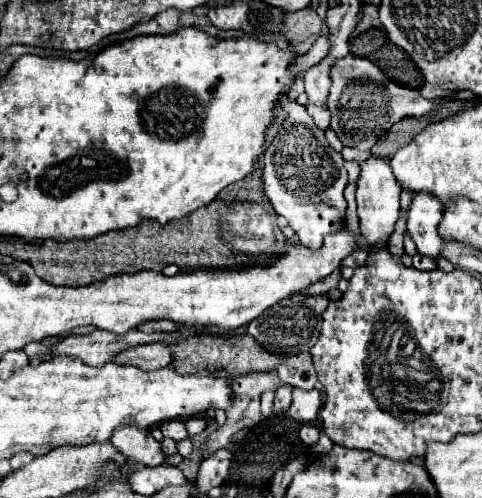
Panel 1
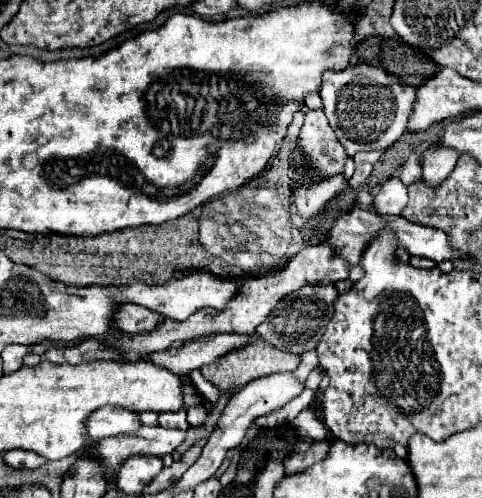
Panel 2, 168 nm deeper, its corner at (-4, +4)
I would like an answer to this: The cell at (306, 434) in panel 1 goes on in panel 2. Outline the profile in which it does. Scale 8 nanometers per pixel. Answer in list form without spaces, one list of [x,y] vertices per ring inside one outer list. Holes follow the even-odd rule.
[[[310,408],[300,412],[292,421],[292,426],[296,429],[300,438],[323,440],[327,436],[327,427],[315,416]]]

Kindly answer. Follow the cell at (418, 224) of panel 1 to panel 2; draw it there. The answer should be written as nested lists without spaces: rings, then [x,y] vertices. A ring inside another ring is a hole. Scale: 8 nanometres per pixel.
[[[449,148],[427,150],[423,160],[423,182],[427,182],[427,186],[439,186],[455,168],[455,162],[457,162],[455,150]]]

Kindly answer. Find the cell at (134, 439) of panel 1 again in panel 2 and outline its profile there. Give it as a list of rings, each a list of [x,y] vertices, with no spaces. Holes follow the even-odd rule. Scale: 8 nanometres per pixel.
[[[103,406],[95,410],[87,420],[87,434],[93,442],[107,438],[107,436],[119,436],[119,434],[131,434],[137,432],[141,426],[139,414],[123,408]]]

